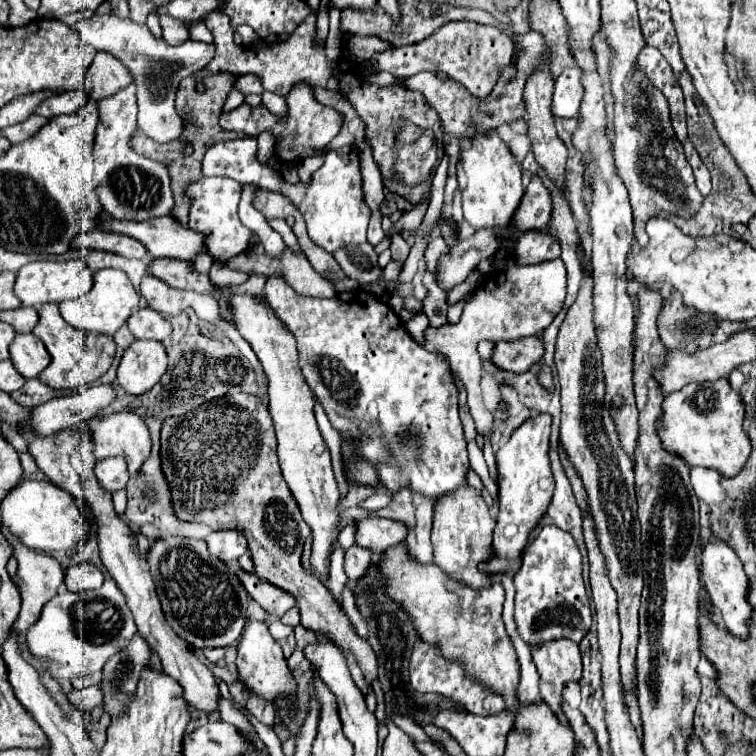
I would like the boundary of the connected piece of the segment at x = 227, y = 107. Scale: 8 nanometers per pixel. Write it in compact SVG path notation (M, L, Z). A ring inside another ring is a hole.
M235 86L231 89L222 108L222 113L230 112L230 110L237 108L244 102L245 96L238 90L239 89Z

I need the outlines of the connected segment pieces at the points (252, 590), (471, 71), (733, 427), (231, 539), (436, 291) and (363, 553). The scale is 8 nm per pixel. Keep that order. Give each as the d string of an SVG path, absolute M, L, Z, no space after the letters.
M238 568L238 578L244 584L248 596L254 598L266 614L274 614L282 618L290 608L296 606L296 600L288 592L272 586L270 582L260 580L256 574L246 574L244 570Z
M448 22L436 30L430 38L414 46L390 48L372 56L372 66L384 72L394 72L394 76L410 78L418 72L444 72L450 78L462 82L472 96L484 98L496 84L498 72L512 60L512 40L494 26L484 26L478 22Z
M726 378L714 382L692 382L664 398L658 436L662 448L682 458L690 468L704 466L718 470L724 478L732 478L744 468L750 456L750 438L742 428L742 420L744 406L740 394L730 388Z
M210 532L206 542L210 554L222 562L238 560L248 550L246 538L240 532Z
M426 270L423 284L429 291L423 300L423 312L427 315L432 327L440 327L447 323L447 292L436 281L435 275Z
M350 546L346 550L346 556L344 556L344 572L348 576L350 582L356 582L360 580L360 576L366 574L366 570L370 568L372 564L372 552L360 548L360 546Z

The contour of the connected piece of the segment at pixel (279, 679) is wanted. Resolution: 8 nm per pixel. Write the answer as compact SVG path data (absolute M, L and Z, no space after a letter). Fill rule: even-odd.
M248 618L246 626L244 626L244 634L240 636L240 644L238 644L238 658L236 658L236 666L238 666L238 678L244 686L252 688L256 694L264 696L270 702L278 702L280 692L288 692L296 688L296 682L290 674L290 668L284 660L282 648L278 646L278 642L270 636L268 632L268 624L264 620L256 620L256 618Z

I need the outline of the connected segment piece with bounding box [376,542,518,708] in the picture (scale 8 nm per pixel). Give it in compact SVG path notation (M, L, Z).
M404 542L378 554L376 570L384 578L384 594L388 594L388 598L412 618L420 638L438 644L444 656L460 658L470 676L480 678L480 682L486 682L492 690L504 696L508 708L516 704L514 690L518 684L518 658L502 622L504 588L500 582L494 582L488 590L460 586L460 582L452 582L452 578L448 578L434 562L416 562Z

